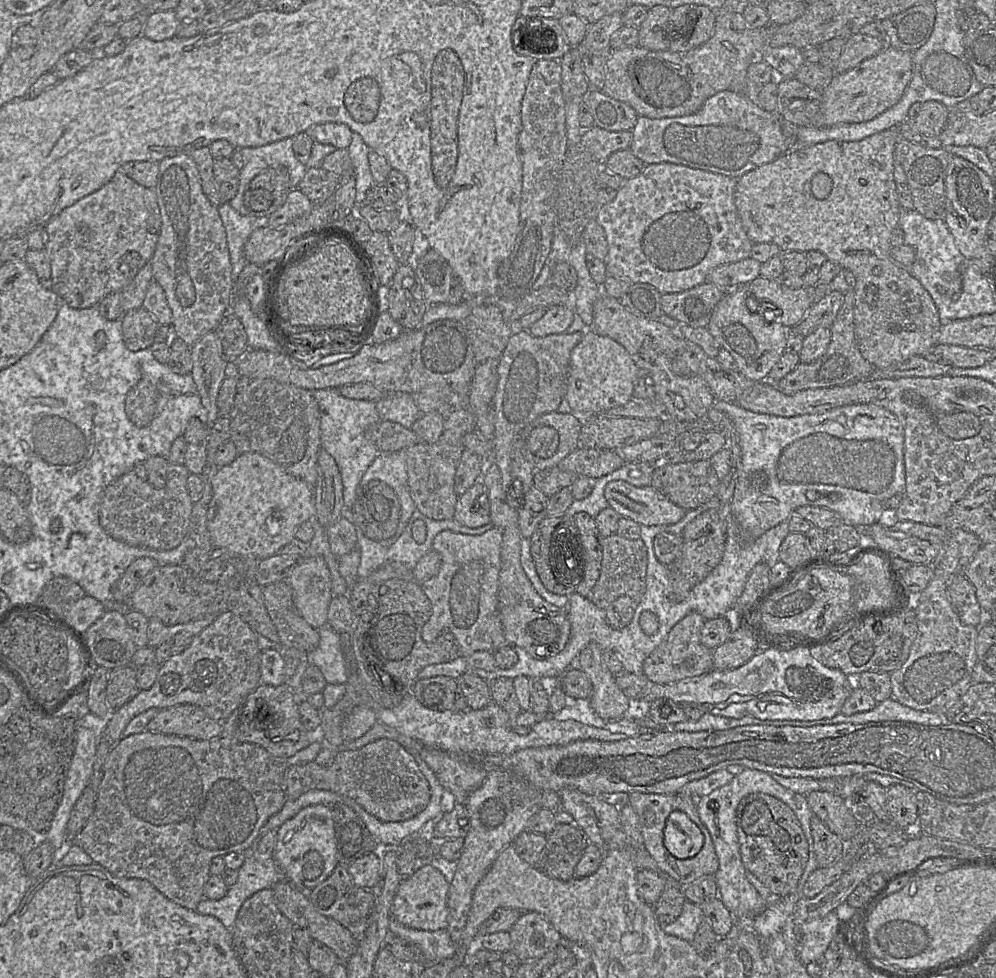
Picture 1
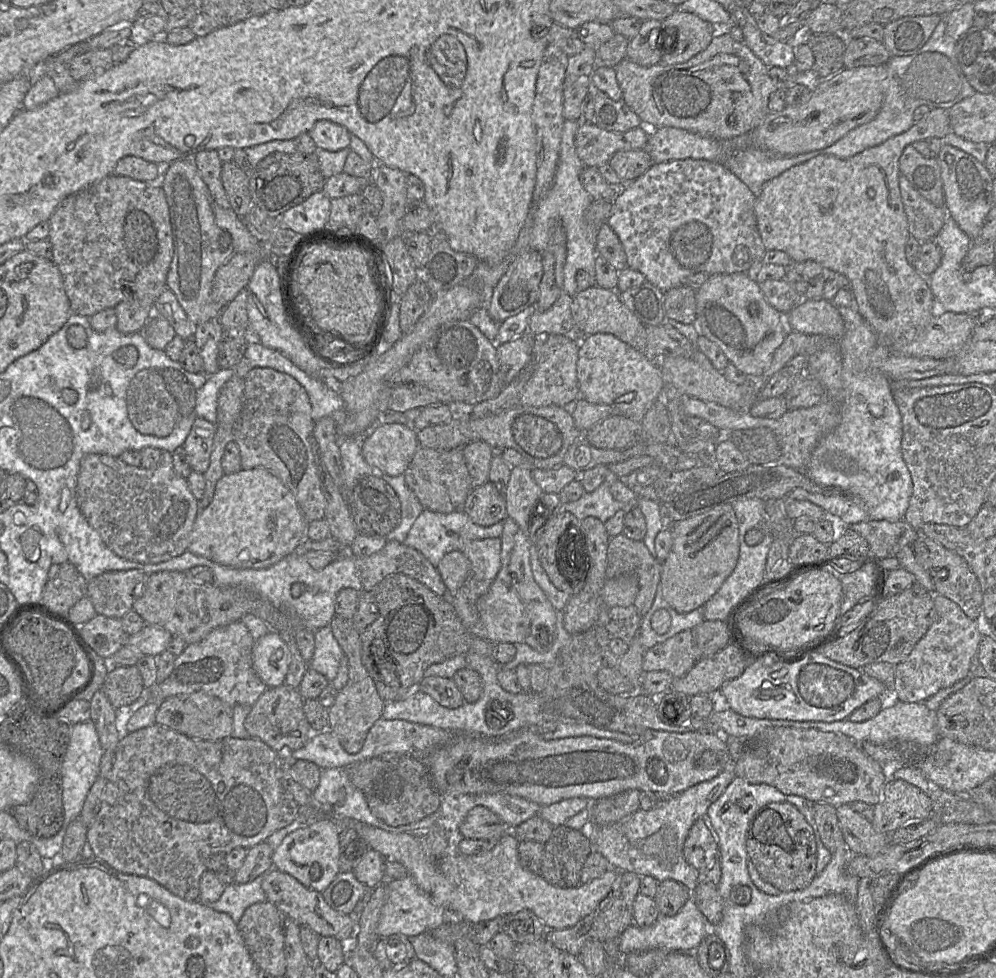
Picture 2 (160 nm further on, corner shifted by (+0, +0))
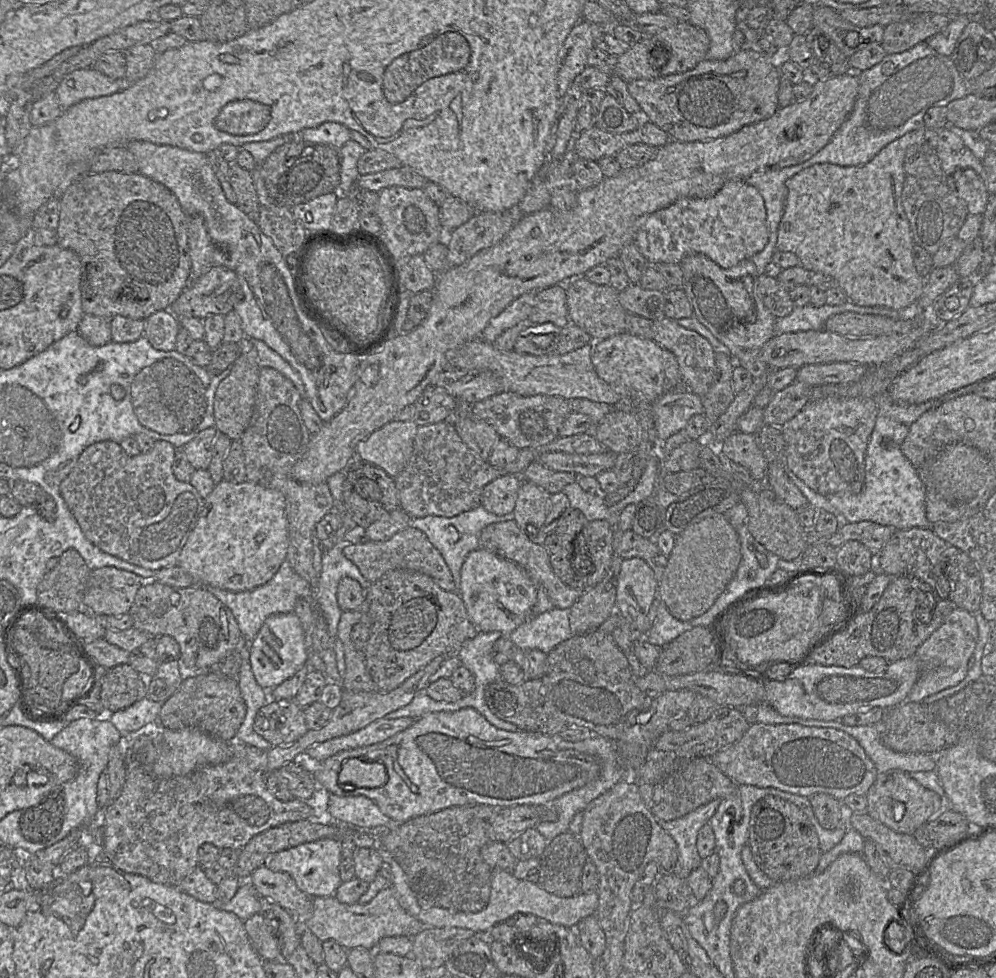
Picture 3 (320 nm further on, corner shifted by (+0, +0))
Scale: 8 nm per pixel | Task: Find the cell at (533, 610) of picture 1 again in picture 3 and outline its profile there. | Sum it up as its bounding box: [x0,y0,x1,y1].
[459,549,537,636]

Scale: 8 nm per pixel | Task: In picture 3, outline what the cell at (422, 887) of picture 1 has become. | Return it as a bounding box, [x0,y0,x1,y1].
[299,885,425,951]

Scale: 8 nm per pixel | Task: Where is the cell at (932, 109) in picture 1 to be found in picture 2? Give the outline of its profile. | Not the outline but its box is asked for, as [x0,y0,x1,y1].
[754,108,950,347]

